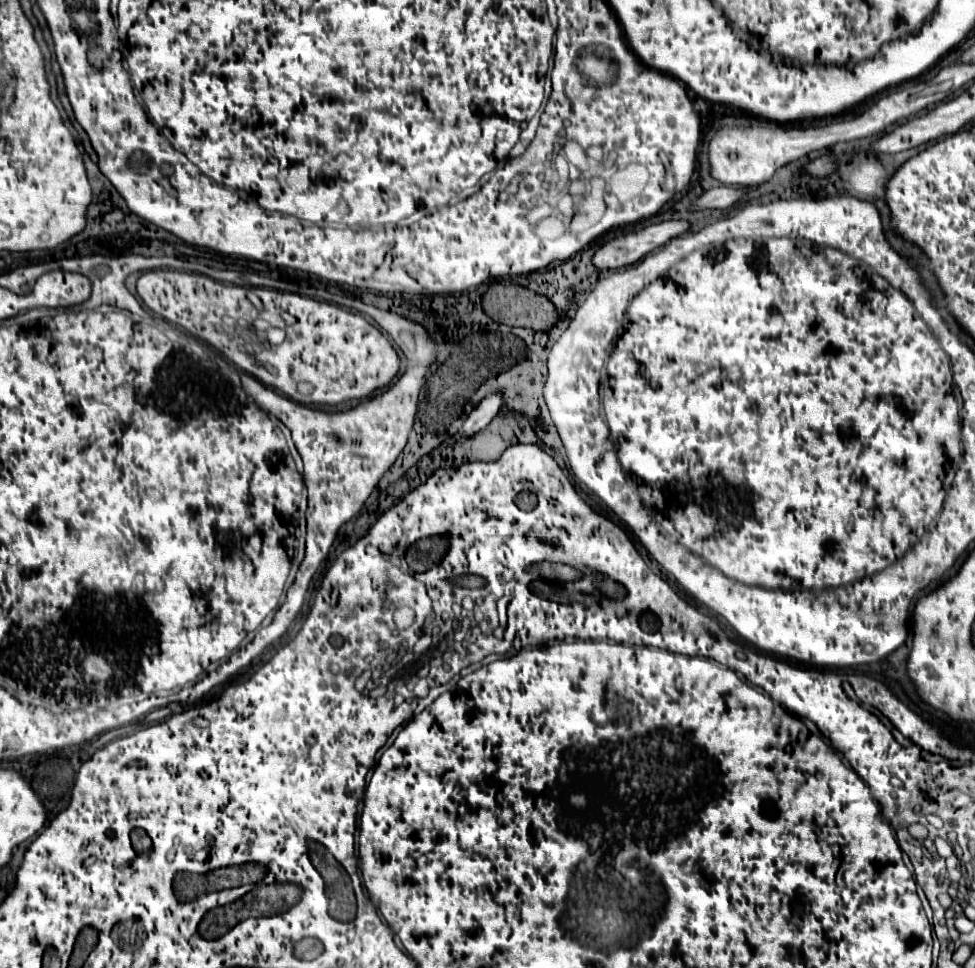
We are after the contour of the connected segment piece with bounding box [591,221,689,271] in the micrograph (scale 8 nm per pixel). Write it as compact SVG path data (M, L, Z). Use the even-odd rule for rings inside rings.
M665 221L657 225L643 227L639 231L623 233L619 237L613 237L605 241L593 255L591 263L597 269L621 269L627 265L637 263L645 255L649 255L653 249L665 245L671 237L683 235L689 231L687 221Z

